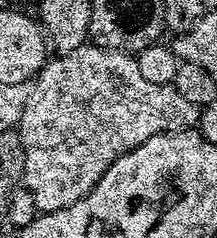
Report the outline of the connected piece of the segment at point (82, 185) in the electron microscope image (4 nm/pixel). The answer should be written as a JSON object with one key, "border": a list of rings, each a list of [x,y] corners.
{"border":[[[86,45],[66,55],[57,55],[50,58],[32,80],[29,100],[25,102],[23,117],[19,124],[19,130],[23,137],[23,149],[27,149],[27,165],[25,166],[23,186],[31,193],[31,197],[35,197],[38,212],[58,211],[67,205],[75,205],[79,200],[84,199],[85,194],[101,180],[103,173],[107,173],[107,169],[111,169],[111,165],[119,157],[123,157],[129,151],[134,151],[139,145],[143,145],[143,141],[147,141],[151,137],[162,135],[168,131],[193,129],[200,124],[200,121],[201,108],[195,106],[194,103],[189,103],[187,97],[183,97],[183,93],[176,91],[170,84],[155,85],[155,81],[146,81],[143,78],[143,73],[139,73],[136,58],[128,51],[116,51],[110,47]]]}

